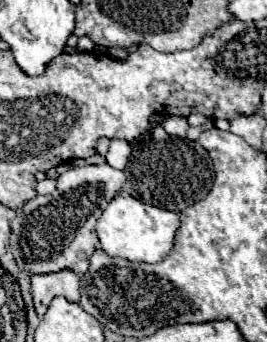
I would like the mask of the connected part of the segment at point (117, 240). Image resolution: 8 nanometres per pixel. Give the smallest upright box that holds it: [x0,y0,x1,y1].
[96,195,178,263]

